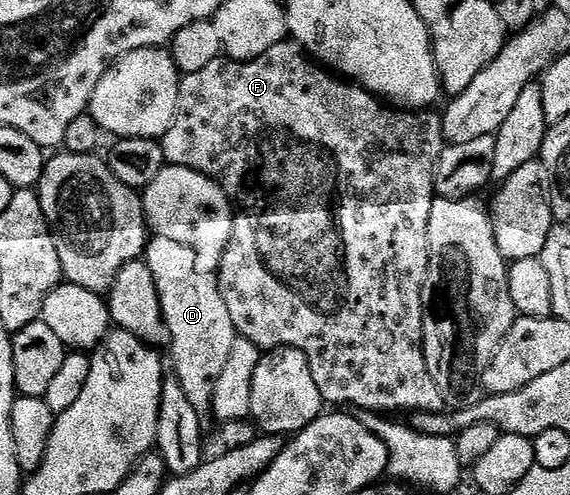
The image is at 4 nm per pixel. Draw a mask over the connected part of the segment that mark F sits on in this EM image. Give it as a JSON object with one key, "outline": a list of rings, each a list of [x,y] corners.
{"outline":[[[286,40],[275,44],[275,48],[267,48],[263,56],[253,58],[250,62],[234,62],[219,56],[207,64],[207,68],[184,75],[180,79],[173,123],[160,139],[160,144],[168,165],[191,168],[206,174],[208,178],[214,178],[233,204],[235,213],[231,240],[227,240],[216,276],[223,304],[227,304],[227,312],[231,312],[233,327],[240,337],[251,340],[251,344],[263,352],[286,348],[303,352],[322,399],[326,403],[334,402],[337,405],[334,407],[345,408],[350,402],[358,411],[384,412],[389,416],[396,415],[396,410],[439,414],[446,409],[443,392],[439,392],[435,380],[431,380],[431,372],[425,363],[425,308],[421,295],[429,267],[427,228],[437,188],[437,165],[447,145],[440,113],[432,109],[394,108],[362,86],[334,76],[328,69],[318,65],[296,42]]]}

